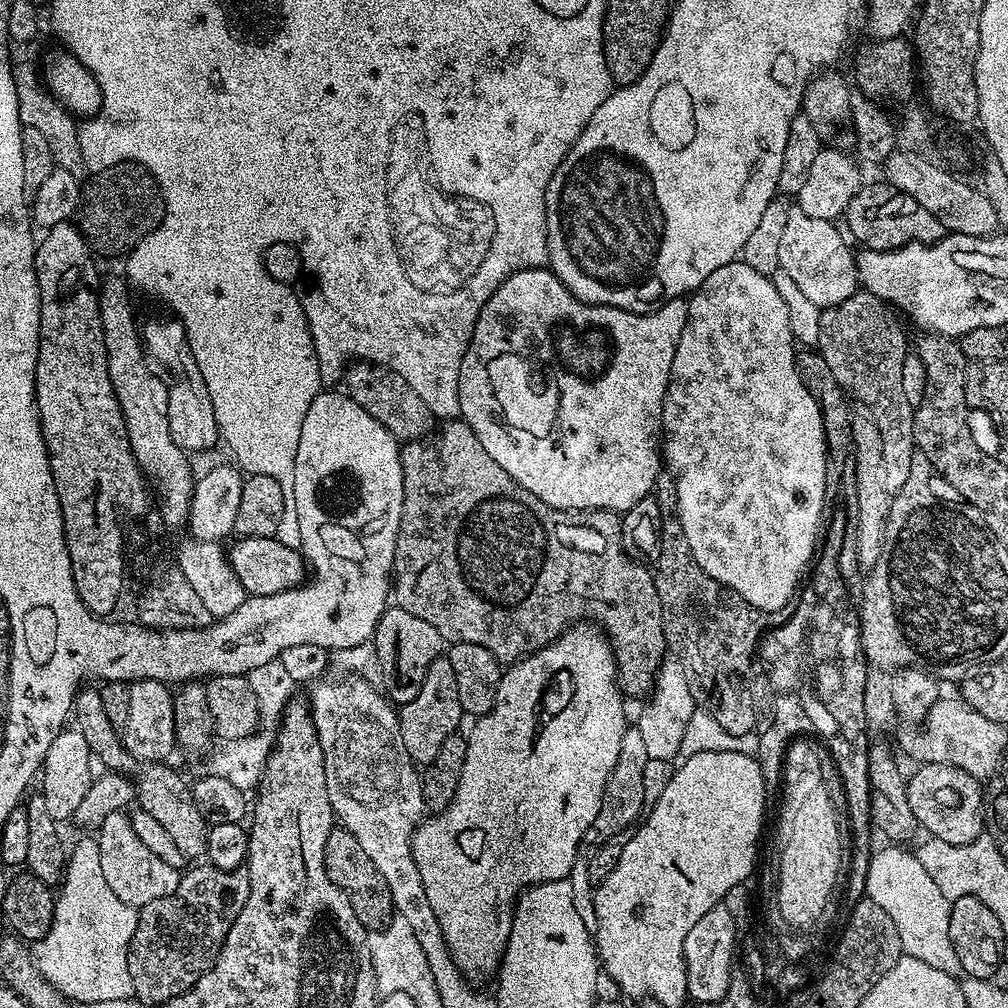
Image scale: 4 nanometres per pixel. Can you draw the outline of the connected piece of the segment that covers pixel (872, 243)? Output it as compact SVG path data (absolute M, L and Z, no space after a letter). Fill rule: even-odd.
M879 183L861 186L848 207L846 232L857 245L860 243L864 248L888 252L904 244L935 244L946 235L945 228L940 225L938 218L934 218L934 214L930 214L930 210L918 206L914 198L895 191L891 184Z

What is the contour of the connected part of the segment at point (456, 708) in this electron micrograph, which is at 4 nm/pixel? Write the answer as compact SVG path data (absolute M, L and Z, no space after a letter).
M447 658L430 662L430 670L426 670L426 678L422 678L422 690L418 690L414 702L399 705L398 715L402 746L406 746L406 754L410 754L413 764L426 766L434 762L438 750L442 750L442 742L457 735L459 728L456 727L465 715L458 702L458 682Z

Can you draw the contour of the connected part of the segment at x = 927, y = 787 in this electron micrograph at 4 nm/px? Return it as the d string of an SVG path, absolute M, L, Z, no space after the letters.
M925 764L913 776L907 777L907 811L928 831L929 837L950 842L951 844L969 844L985 835L984 797L985 789L981 781L966 770L949 764Z

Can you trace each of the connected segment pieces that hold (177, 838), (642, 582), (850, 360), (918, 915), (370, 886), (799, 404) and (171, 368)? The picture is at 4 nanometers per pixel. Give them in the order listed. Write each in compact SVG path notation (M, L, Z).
M81 687L76 694L76 701L72 704L71 715L74 717L75 727L80 730L82 738L86 738L86 746L92 752L93 757L99 763L101 760L107 771L118 772L122 776L134 778L135 803L165 828L166 834L170 834L174 846L178 846L178 850L182 850L184 857L203 857L208 851L210 825L202 818L202 814L198 814L198 806L194 806L189 781L187 779L184 781L168 765L168 762L145 762L134 758L134 754L130 754L130 750L126 750L121 733L110 722L110 718L106 718L106 710L102 710L99 687Z
M459 418L444 420L435 429L431 438L412 440L405 443L400 450L400 461L404 467L404 501L402 502L402 518L398 526L396 539L396 553L394 554L394 600L399 607L410 610L417 618L426 618L434 630L445 642L461 644L474 642L474 646L486 646L490 654L500 661L501 665L511 666L525 656L533 656L548 644L553 644L561 634L568 631L573 622L591 622L599 626L606 633L612 653L616 656L616 682L625 697L644 696L651 693L655 682L656 673L662 667L664 652L669 651L668 639L664 636L664 623L662 622L662 602L658 602L656 593L656 578L647 563L633 560L624 548L624 535L622 535L621 517L615 512L607 512L601 508L594 508L587 512L551 508L542 502L530 490L518 486L486 450L482 450L482 442L474 438L470 426Z
M858 290L838 306L823 309L818 326L818 342L815 347L822 358L826 358L826 366L834 373L840 387L853 401L861 400L868 409L867 415L877 424L878 434L882 440L882 466L884 467L886 490L897 493L906 486L906 478L910 475L912 453L917 451L914 434L913 401L908 401L908 392L904 389L904 363L910 356L910 340L904 337L904 328L900 325L901 317L877 296Z
M904 846L877 847L870 858L870 870L866 870L867 899L878 902L894 922L898 938L902 938L903 955L918 958L937 970L959 977L960 963L954 954L954 942L950 942L951 903L944 897L942 890L926 874L926 866L918 862L915 851L900 848Z
M333 827L332 833L326 838L324 865L330 882L334 882L334 886L344 891L350 906L354 906L354 914L358 914L358 922L362 922L362 926L368 929L369 933L380 932L391 922L394 909L390 898L390 886L386 886L386 878L378 874L374 862L370 862L366 850L362 850L358 838L354 838L350 830Z
M733 262L722 266L722 270L714 270L714 274L710 274L710 278L706 278L706 282L702 282L702 286L691 293L688 300L688 321L682 330L682 338L678 338L678 350L674 350L674 362L670 366L670 378L668 379L668 389L664 395L664 413L662 414L662 456L666 461L666 468L672 471L670 476L671 483L676 485L676 493L678 494L678 522L682 526L682 530L686 534L686 542L692 551L692 557L698 562L698 566L702 566L706 570L706 574L710 574L710 578L714 578L729 592L737 592L742 600L750 602L750 606L761 608L767 612L773 612L779 608L788 608L791 605L792 595L796 592L796 587L800 584L800 579L809 571L810 565L813 563L814 557L818 552L818 537L822 532L822 522L820 526L820 515L824 512L824 491L830 488L828 483L828 475L826 474L826 466L828 465L828 446L824 442L824 419L820 413L818 402L814 402L814 398L810 394L810 390L806 390L806 386L802 382L802 378L796 369L796 353L797 345L792 338L790 330L790 310L786 310L786 302L782 302L782 294L778 294L776 282L772 276L763 276L758 274L758 270L754 270L750 265L743 262Z
M167 319L148 320L145 324L143 321L144 357L146 366L150 366L150 370L166 388L170 434L174 434L174 442L178 442L180 448L192 454L195 448L214 447L222 433L214 418L214 402L210 398L210 390L206 390L206 378L202 378L202 370L198 370L198 362L194 362L184 325L179 319Z

